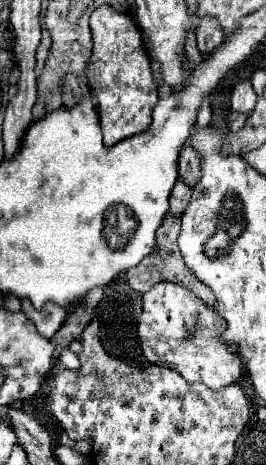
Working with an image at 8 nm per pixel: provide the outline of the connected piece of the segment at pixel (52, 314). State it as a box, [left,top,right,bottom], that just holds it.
[22,300,66,340]

